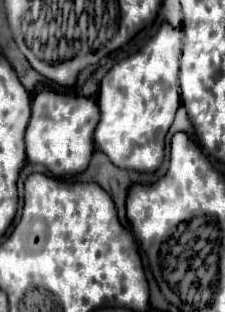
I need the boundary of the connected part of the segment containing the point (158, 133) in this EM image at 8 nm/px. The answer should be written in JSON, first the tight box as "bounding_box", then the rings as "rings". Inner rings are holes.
{"bounding_box":[95,22,183,172],"rings":[[[169,22],[125,62],[117,62],[103,80],[99,90],[101,122],[95,128],[95,144],[119,168],[137,172],[155,172],[163,162],[165,134],[181,104],[179,98],[179,58],[183,34]]]}

